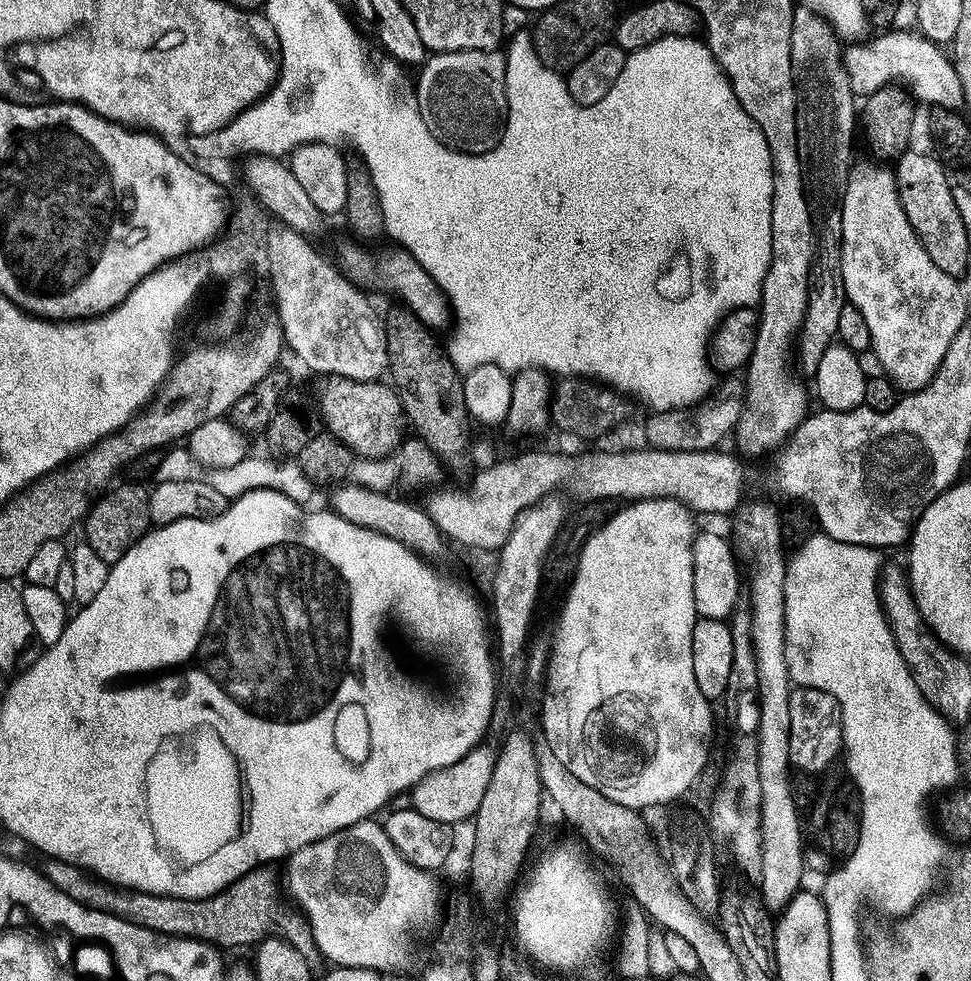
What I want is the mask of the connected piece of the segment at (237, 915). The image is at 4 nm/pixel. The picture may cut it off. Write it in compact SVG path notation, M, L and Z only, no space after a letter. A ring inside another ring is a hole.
M257 866L225 887L223 891L204 900L116 890L113 891L116 893L112 896L110 908L114 916L150 929L152 932L160 932L167 936L190 937L192 940L201 940L222 950L255 946L267 937L277 936L290 946L294 946L294 950L298 950L298 954L302 954L302 958L306 958L308 964L319 965L318 962L321 963L322 957L314 942L314 934L308 921L295 907L283 908L280 905L282 884L278 879L278 872L274 869L272 866Z

